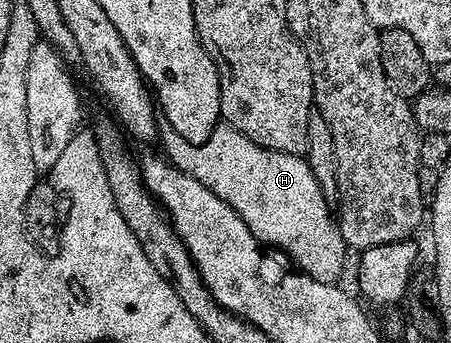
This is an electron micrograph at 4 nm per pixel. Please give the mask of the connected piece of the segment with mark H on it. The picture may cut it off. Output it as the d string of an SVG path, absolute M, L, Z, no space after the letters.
M225 121L219 122L212 137L208 137L208 141L203 143L184 141L184 137L180 137L180 133L176 133L176 129L163 126L160 131L161 143L163 147L161 150L164 152L165 158L169 159L173 166L196 177L196 181L200 181L200 185L208 185L208 189L212 189L212 193L216 193L216 197L220 197L228 205L232 205L232 209L236 209L236 213L242 218L244 225L248 225L248 229L259 244L265 245L267 248L269 248L268 246L279 247L284 254L290 255L291 261L289 260L289 262L297 270L316 281L338 283L341 280L342 270L346 267L348 248L335 216L332 214L331 204L324 197L309 163L303 156L264 149L260 145L256 145L256 141L244 137L244 133L240 133Z

